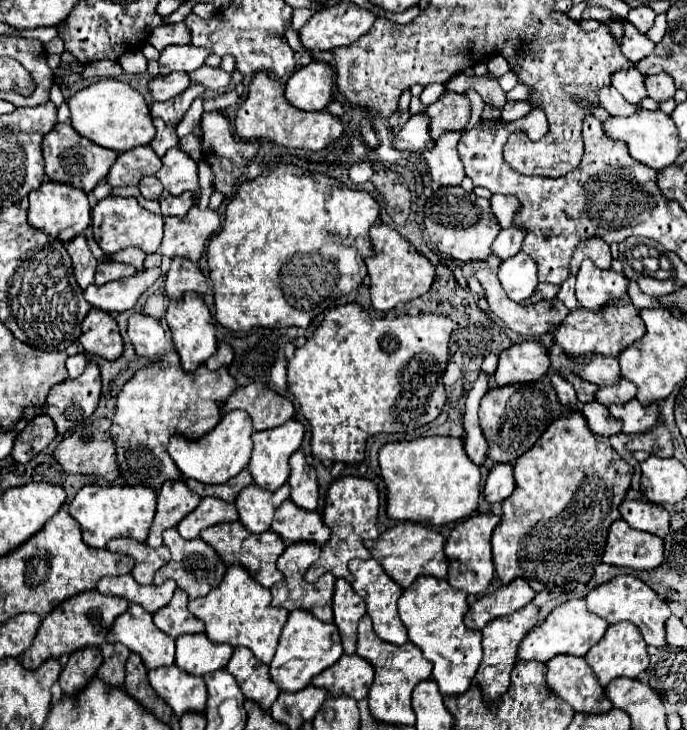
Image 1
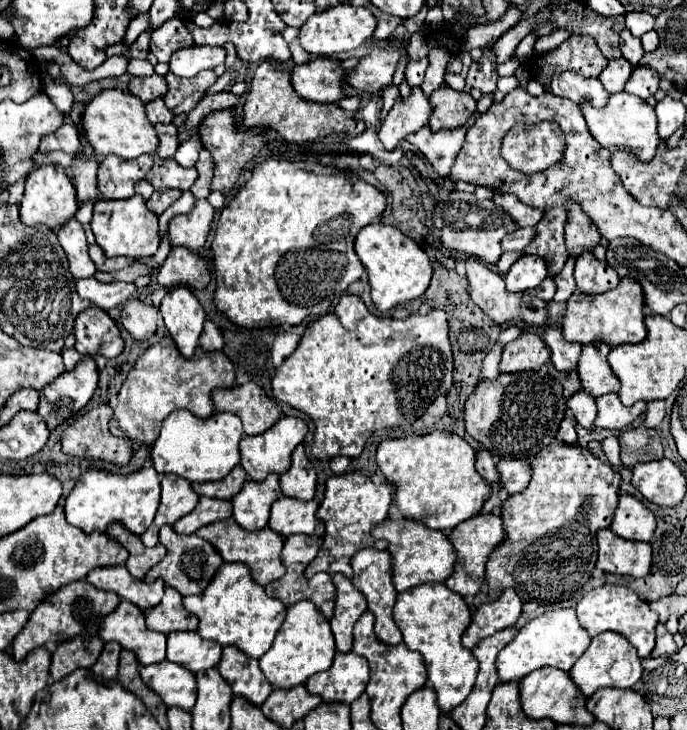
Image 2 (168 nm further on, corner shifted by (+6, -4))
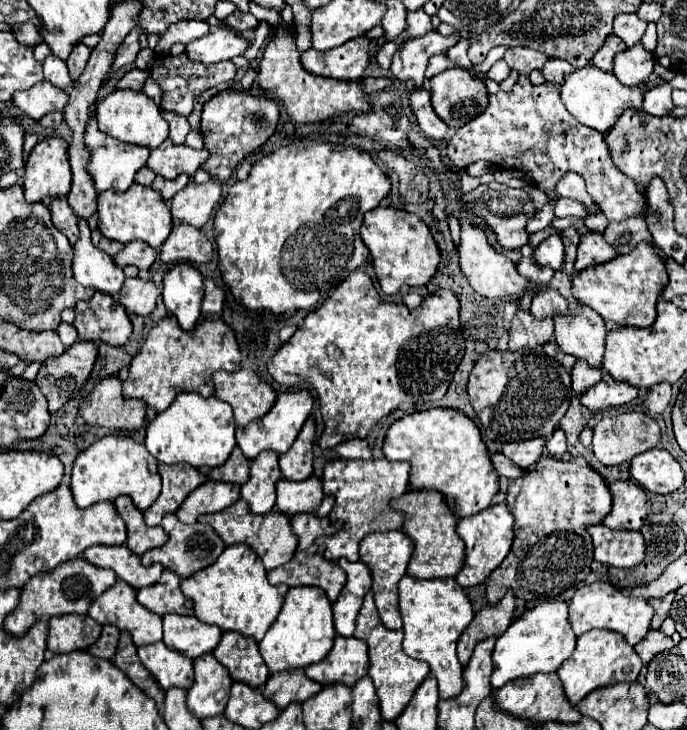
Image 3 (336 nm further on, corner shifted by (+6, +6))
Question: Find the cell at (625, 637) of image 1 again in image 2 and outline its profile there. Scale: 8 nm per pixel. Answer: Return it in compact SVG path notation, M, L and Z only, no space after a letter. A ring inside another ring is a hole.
M602 632L600 636L592 638L592 644L580 656L580 660L572 666L570 674L572 674L572 680L576 682L576 686L582 690L582 694L586 698L590 698L598 688L606 688L606 686L632 688L642 676L642 666L640 666L640 658L638 658L634 646L630 646L630 642L626 638L622 638L622 634Z

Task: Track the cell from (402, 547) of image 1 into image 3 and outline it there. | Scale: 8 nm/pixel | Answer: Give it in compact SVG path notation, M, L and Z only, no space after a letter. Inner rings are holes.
M408 490L392 500L394 510L406 514L402 530L414 540L414 554L408 564L408 574L414 578L448 578L456 576L464 566L464 542L456 534L458 518L450 512L446 498L436 490Z

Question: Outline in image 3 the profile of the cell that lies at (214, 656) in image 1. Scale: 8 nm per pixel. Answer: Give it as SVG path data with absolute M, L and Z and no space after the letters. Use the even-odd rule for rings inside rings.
M162 616L164 644L188 658L198 658L212 652L222 638L222 630L214 624L204 624L194 616Z

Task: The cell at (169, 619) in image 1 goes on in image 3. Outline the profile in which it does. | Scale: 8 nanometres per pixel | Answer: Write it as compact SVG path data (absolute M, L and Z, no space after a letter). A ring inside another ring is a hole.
M164 570L160 580L154 586L146 586L136 592L136 598L148 610L164 616L164 614L186 614L194 616L192 600L186 598L180 590L180 576L172 570Z

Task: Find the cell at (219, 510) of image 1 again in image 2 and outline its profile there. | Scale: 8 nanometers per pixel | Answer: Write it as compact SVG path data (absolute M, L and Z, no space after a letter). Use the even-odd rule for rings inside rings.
M202 496L198 506L184 518L180 518L172 528L176 534L186 536L186 534L194 534L198 528L218 522L218 520L226 520L232 516L232 504L230 500L216 500L216 498L206 498Z

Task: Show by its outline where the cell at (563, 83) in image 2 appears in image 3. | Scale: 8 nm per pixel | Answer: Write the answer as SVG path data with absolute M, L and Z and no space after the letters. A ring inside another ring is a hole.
M558 58L548 60L548 62L540 68L542 76L544 76L548 82L554 82L554 84L560 84L560 82L562 82L562 76L564 76L566 72L572 72L572 70L574 70L574 68L572 68L566 60L558 60Z

